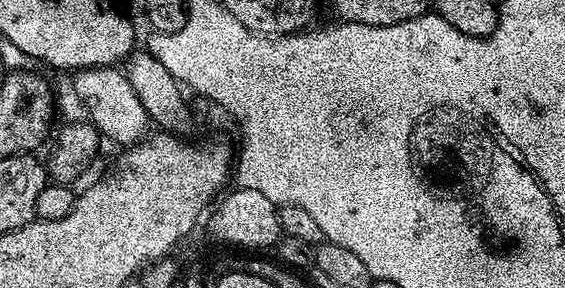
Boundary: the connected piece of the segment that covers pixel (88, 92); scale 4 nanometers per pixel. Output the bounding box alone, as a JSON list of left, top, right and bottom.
[72,65,150,146]

